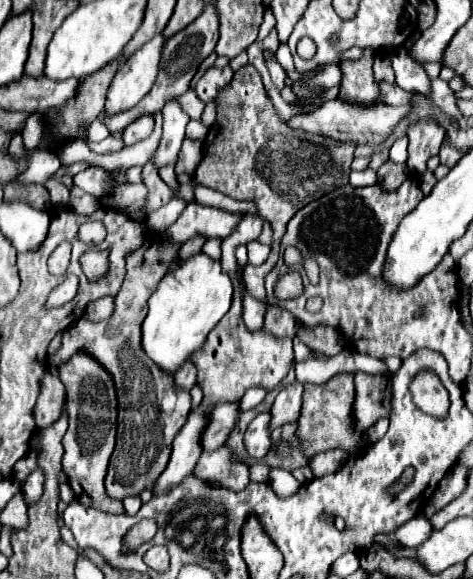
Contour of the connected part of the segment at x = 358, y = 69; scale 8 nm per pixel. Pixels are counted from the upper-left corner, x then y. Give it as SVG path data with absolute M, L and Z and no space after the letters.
M365 49L361 59L341 63L343 79L339 99L357 103L379 103L379 87L373 79L371 67L371 49Z

